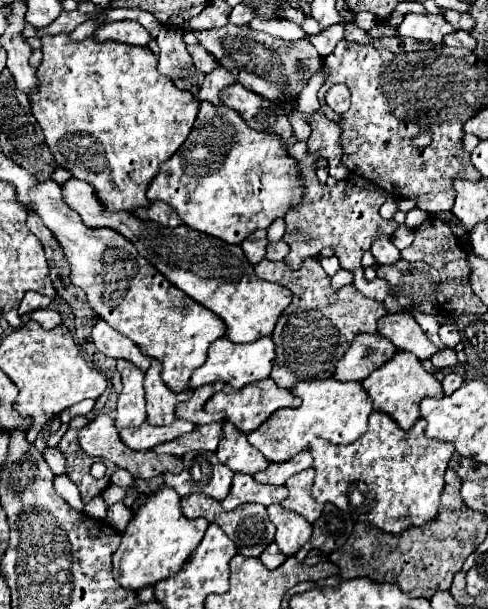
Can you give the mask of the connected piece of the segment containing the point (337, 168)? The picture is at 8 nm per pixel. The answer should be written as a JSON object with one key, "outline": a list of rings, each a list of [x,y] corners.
{"outline":[[[321,110],[313,112],[309,116],[309,124],[311,124],[311,136],[307,140],[309,144],[309,152],[317,152],[321,158],[329,160],[329,174],[335,180],[341,178],[349,178],[349,170],[343,166],[341,162],[341,126],[336,122],[325,118],[321,114]]]}

